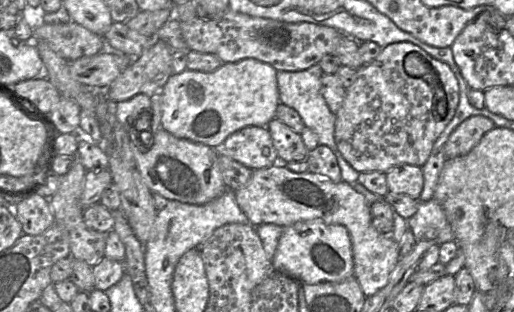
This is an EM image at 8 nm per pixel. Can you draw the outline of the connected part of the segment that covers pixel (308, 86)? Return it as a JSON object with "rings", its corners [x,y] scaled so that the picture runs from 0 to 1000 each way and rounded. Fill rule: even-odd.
{"rings":[[[619,202],[586,228],[539,228],[539,272],[545,330],[574,349],[582,362],[593,404],[617,433],[621,465],[638,468],[654,500],[661,535],[665,580],[683,590],[695,615],[710,631],[714,651],[722,657],[724,651],[747,635],[716,612],[708,596],[695,587],[698,551],[667,506],[656,474],[652,458],[654,369],[644,359],[625,298],[625,247],[628,237],[630,231]]]}

